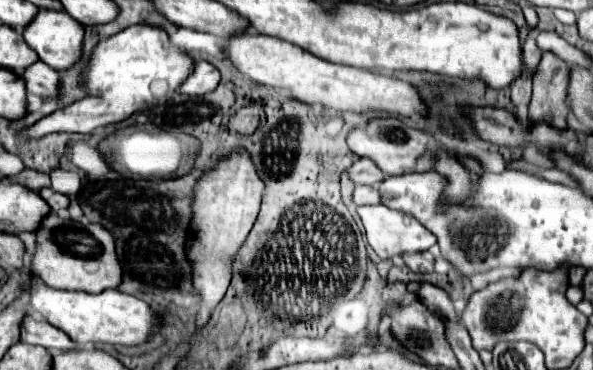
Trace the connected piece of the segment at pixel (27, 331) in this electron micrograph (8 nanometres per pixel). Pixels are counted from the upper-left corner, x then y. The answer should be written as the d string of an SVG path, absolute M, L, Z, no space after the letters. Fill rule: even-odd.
M30 313L24 315L24 319L20 323L20 341L30 343L30 345L42 345L52 353L54 351L56 353L70 351L70 349L76 347L62 329L50 325L44 319L36 319Z

